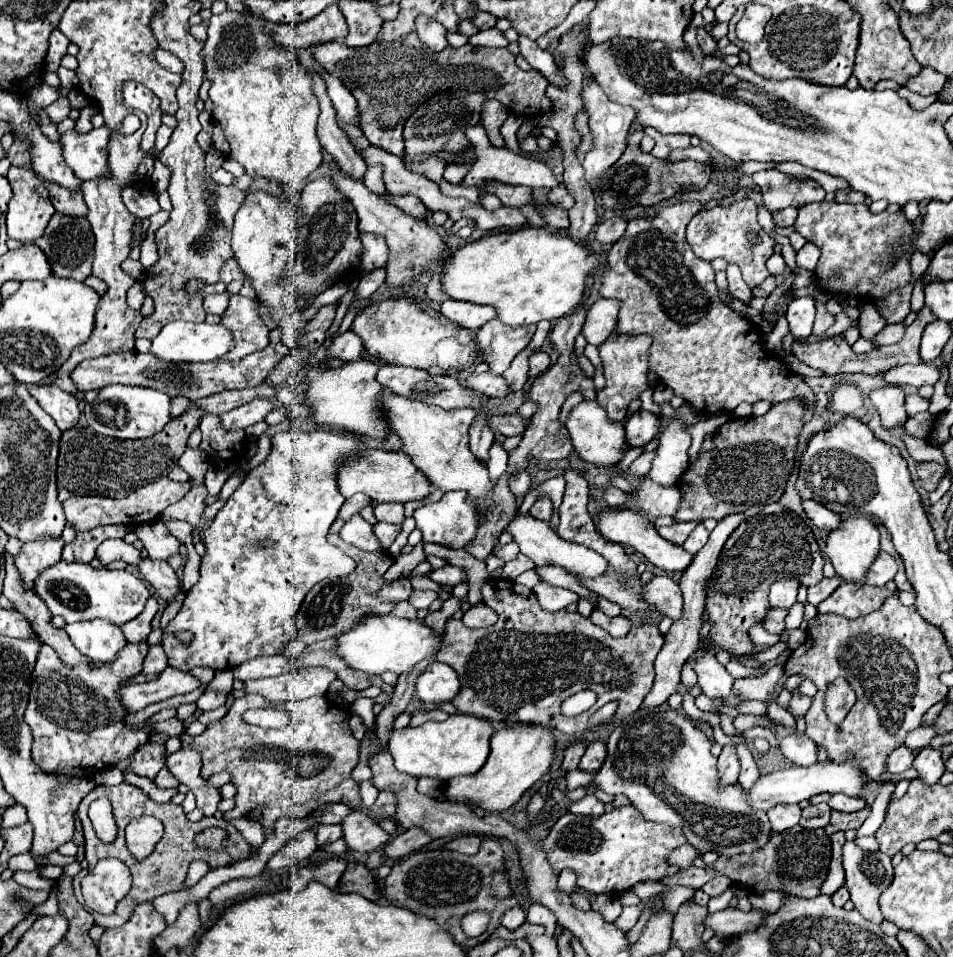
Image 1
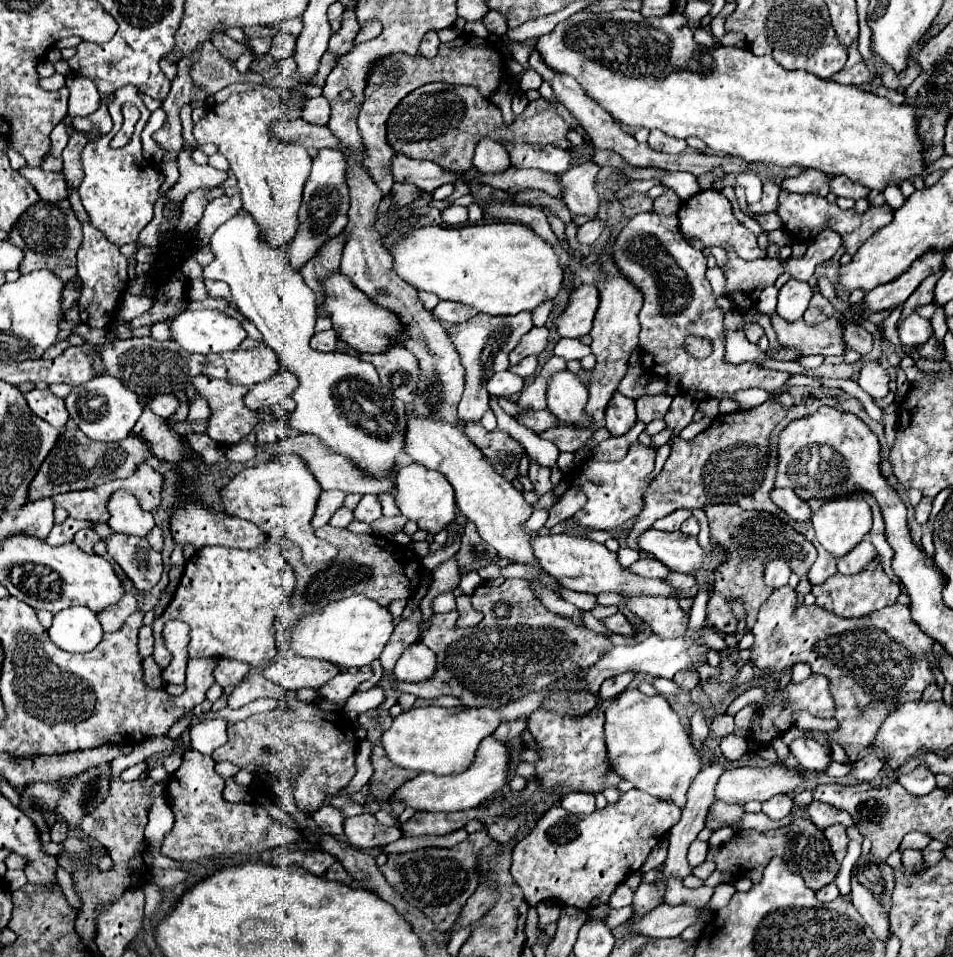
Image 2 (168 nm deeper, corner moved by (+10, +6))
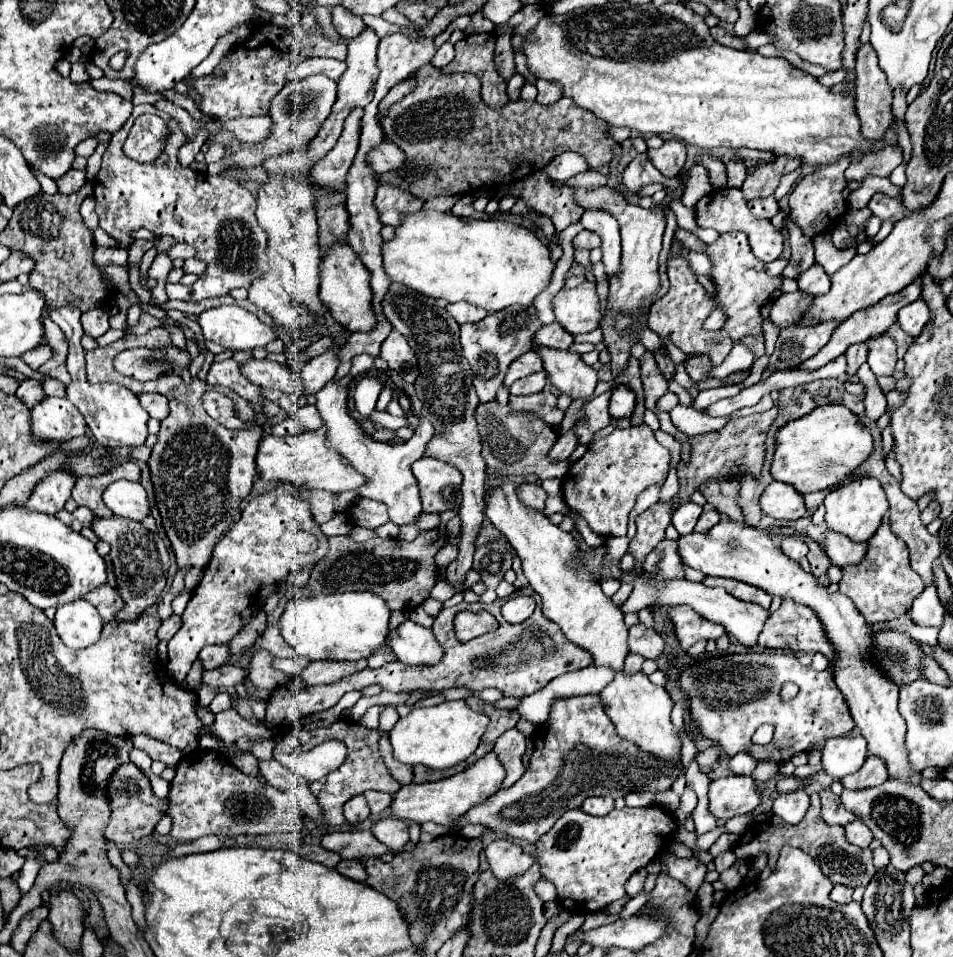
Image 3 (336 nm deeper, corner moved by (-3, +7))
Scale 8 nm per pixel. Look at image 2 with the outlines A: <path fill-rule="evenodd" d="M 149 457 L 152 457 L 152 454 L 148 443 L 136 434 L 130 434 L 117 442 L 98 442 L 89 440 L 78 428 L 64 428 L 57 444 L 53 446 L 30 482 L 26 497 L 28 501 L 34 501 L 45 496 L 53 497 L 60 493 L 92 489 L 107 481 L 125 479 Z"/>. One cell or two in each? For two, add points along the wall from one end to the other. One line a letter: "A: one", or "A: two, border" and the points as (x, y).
A: one

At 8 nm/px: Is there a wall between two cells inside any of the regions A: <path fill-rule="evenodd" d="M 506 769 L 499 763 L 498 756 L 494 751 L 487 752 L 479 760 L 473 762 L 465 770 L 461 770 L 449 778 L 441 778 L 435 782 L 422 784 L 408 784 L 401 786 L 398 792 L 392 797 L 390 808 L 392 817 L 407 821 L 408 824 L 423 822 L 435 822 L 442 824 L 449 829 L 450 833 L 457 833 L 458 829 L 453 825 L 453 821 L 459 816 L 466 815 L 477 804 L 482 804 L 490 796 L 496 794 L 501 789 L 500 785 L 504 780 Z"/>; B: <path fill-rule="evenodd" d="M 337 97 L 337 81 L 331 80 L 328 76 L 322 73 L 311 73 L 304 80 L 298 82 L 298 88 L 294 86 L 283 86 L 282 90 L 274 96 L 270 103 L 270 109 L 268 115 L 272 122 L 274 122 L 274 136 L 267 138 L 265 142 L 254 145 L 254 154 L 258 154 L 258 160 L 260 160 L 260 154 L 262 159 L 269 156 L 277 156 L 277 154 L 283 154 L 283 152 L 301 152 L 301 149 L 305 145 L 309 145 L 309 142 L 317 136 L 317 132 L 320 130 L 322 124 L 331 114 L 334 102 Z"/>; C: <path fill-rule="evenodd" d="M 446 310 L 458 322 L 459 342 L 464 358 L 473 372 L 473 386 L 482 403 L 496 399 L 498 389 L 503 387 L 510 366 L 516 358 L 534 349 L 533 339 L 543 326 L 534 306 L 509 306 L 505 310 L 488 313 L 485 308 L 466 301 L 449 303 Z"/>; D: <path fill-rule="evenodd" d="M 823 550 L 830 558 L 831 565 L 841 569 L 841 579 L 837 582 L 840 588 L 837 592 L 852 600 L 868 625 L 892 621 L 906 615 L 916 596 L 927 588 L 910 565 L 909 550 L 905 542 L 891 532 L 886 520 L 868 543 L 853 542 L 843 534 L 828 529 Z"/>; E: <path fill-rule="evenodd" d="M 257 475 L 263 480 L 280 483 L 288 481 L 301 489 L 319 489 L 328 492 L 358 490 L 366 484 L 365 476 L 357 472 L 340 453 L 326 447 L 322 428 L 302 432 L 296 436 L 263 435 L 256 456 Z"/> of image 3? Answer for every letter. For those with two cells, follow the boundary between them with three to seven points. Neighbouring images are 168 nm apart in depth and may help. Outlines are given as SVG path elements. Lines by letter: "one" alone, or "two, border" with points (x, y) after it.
A: one
B: one
C: two, border (488, 313), (478, 321), (467, 321), (459, 325)
D: two, border (867, 543), (863, 560), (858, 563), (848, 564), (841, 569)
E: one

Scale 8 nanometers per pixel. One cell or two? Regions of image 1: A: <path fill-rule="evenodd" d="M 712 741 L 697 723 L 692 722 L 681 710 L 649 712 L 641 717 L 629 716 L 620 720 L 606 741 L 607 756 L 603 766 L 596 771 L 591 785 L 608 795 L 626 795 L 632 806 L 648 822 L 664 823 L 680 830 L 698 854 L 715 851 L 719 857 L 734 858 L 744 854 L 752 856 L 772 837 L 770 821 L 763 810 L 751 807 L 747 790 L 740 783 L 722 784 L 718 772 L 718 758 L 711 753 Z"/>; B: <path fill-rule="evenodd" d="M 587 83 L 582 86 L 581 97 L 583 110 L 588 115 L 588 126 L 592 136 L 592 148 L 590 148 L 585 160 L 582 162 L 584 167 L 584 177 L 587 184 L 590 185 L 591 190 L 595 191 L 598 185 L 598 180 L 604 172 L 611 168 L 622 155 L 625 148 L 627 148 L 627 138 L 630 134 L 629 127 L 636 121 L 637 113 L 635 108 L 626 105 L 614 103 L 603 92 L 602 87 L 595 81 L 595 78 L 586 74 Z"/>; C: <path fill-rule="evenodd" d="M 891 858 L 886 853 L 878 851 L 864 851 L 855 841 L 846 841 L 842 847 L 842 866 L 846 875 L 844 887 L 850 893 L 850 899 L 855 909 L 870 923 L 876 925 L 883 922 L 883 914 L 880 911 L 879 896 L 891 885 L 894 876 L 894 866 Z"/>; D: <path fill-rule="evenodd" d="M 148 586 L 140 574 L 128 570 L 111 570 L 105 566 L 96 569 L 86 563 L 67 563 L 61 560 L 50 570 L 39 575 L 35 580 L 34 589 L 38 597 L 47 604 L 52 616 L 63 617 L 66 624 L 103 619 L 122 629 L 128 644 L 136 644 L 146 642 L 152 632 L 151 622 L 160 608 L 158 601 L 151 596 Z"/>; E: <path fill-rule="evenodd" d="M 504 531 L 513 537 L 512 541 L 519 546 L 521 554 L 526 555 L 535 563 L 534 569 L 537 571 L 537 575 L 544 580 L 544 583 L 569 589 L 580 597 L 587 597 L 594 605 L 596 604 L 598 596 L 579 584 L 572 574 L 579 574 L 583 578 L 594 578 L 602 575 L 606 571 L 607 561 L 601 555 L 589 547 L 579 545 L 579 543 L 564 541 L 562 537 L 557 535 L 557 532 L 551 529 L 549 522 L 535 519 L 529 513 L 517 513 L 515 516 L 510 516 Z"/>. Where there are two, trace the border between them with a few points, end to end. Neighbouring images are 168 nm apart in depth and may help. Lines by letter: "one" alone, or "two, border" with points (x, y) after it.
A: one
B: one
C: one
D: two, border (151, 596), (139, 614), (119, 627)
E: two, border (535, 566), (554, 564), (571, 574)

